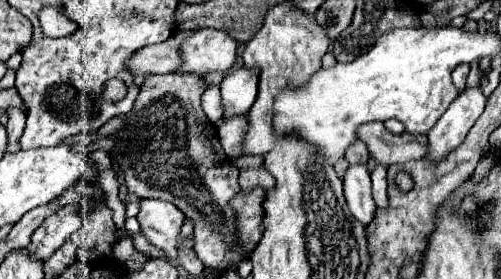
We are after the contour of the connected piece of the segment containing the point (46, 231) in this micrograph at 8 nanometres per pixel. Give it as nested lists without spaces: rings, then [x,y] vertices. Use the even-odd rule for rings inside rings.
[[[60,208],[34,230],[26,250],[34,260],[48,260],[64,244],[64,240],[80,228],[80,222],[82,216],[78,216],[78,208]]]

